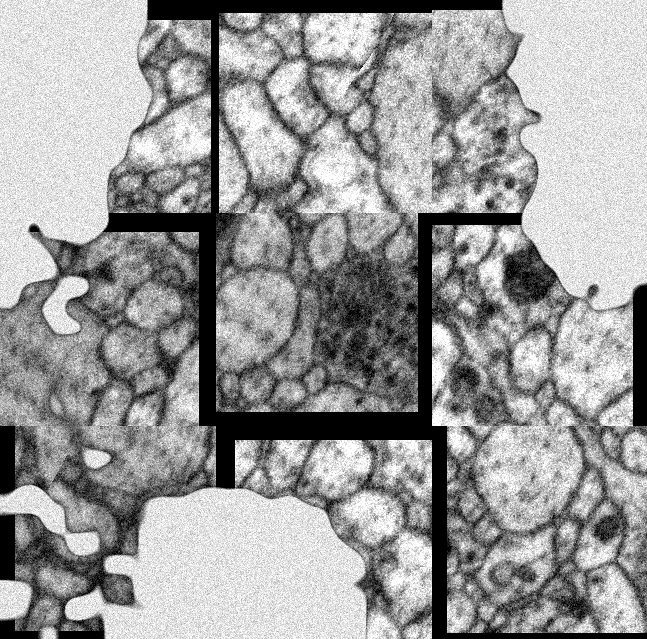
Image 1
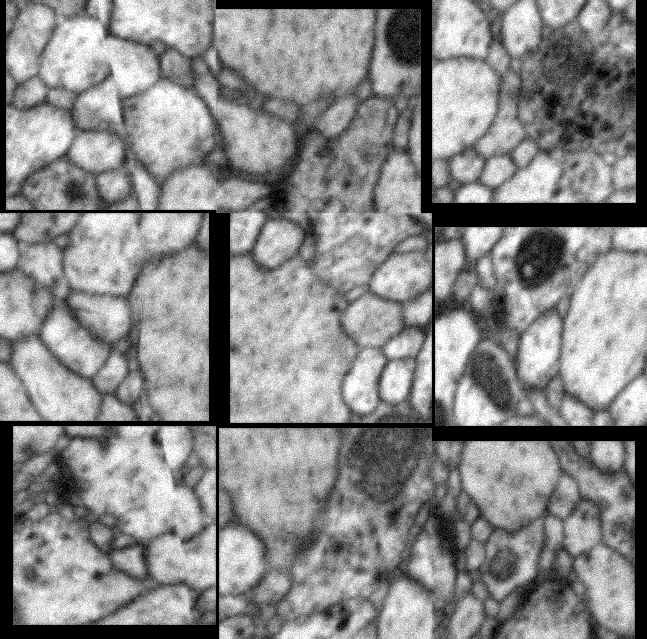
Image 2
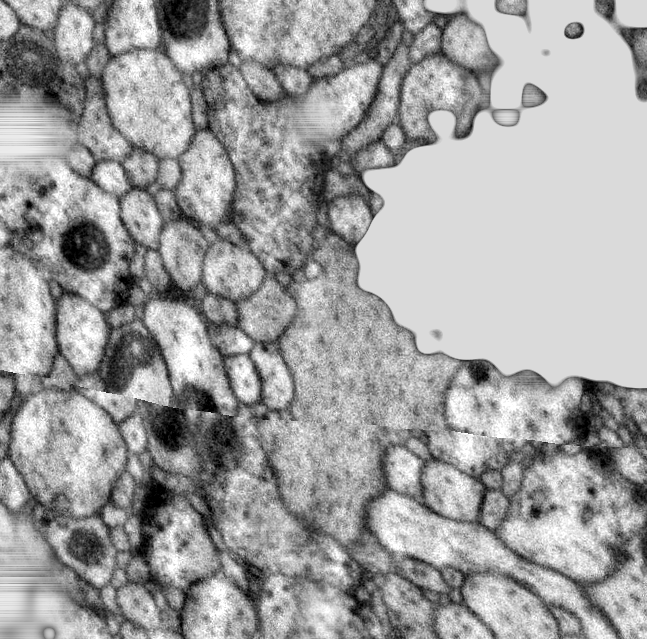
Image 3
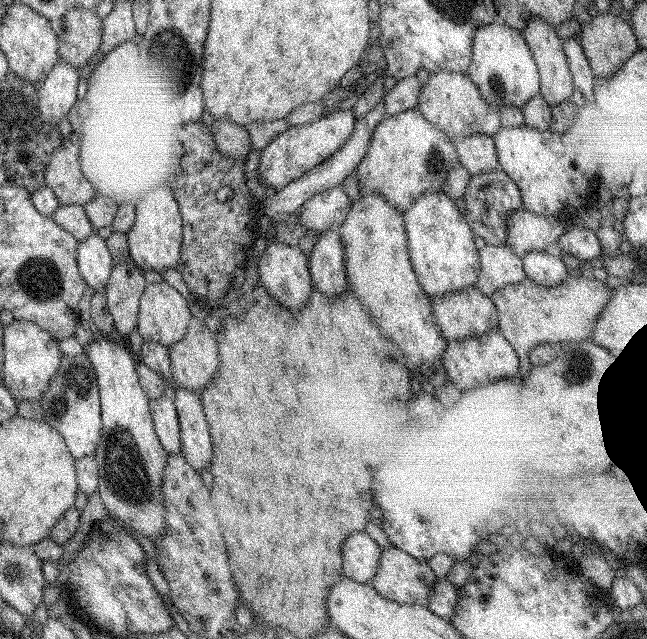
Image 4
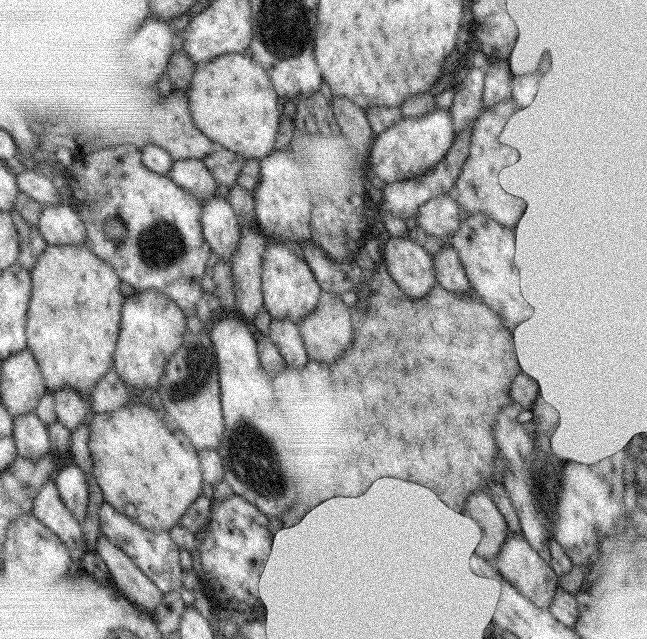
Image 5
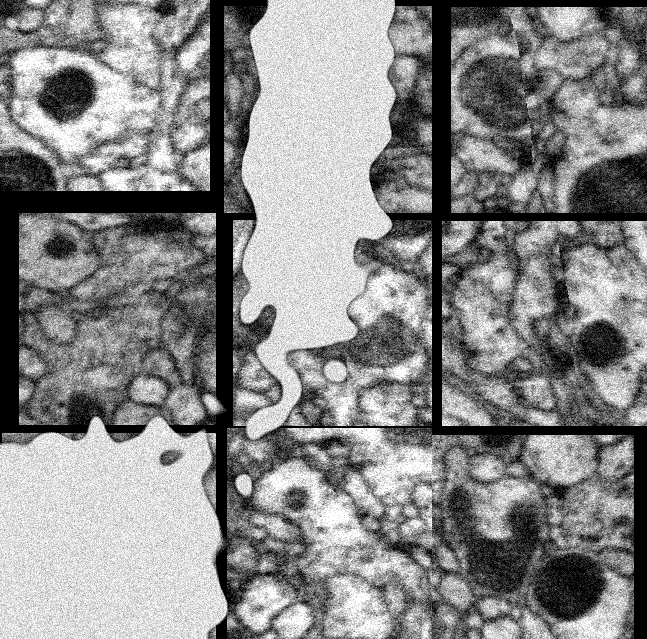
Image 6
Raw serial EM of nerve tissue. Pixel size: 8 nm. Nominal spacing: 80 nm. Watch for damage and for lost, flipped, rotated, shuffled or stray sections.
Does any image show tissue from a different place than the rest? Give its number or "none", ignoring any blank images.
6

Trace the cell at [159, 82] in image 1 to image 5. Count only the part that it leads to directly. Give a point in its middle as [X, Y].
[521, 567]

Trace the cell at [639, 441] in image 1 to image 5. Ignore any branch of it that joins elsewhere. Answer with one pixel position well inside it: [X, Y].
[31, 436]

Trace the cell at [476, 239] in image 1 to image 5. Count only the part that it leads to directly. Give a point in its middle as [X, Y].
[220, 229]

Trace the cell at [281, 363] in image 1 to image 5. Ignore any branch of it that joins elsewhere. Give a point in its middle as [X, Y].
[169, 125]

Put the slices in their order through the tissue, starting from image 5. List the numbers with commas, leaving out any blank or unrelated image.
5, 4, 3, 2, 1

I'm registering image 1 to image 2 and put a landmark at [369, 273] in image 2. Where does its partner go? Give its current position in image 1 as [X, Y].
[125, 301]

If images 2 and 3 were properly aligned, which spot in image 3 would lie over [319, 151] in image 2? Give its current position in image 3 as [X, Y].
[285, 111]

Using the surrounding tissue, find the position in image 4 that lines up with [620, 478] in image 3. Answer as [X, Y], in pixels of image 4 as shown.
[584, 577]

